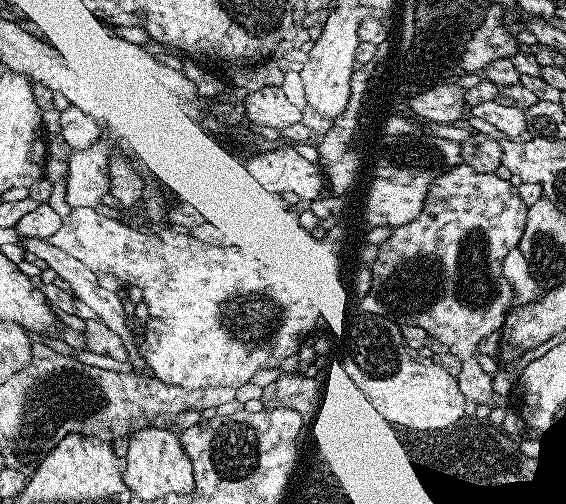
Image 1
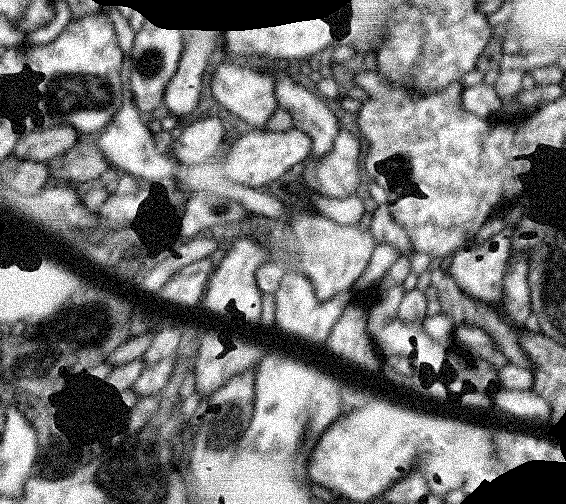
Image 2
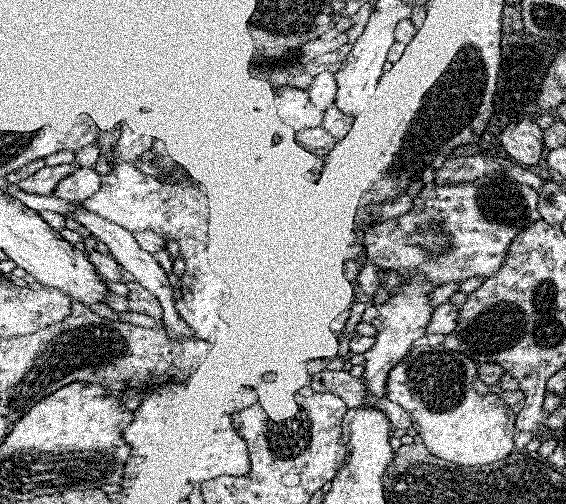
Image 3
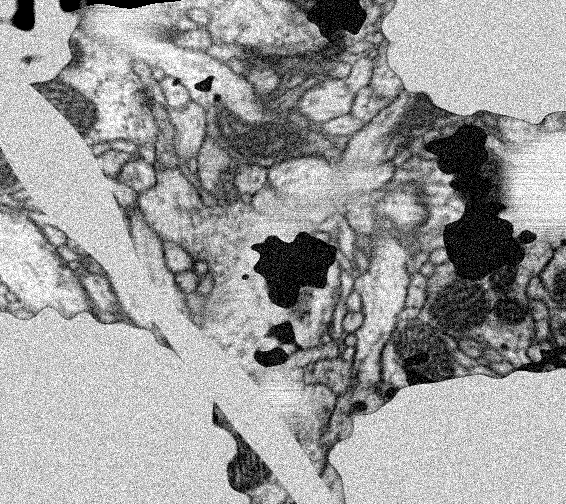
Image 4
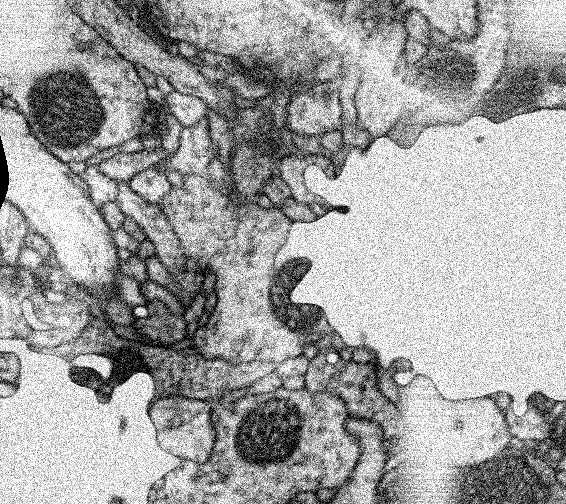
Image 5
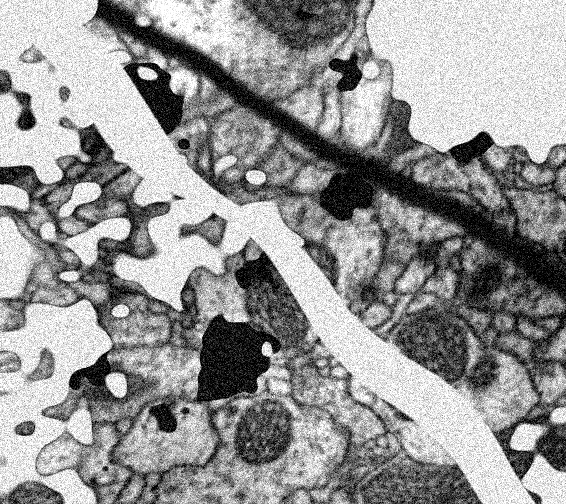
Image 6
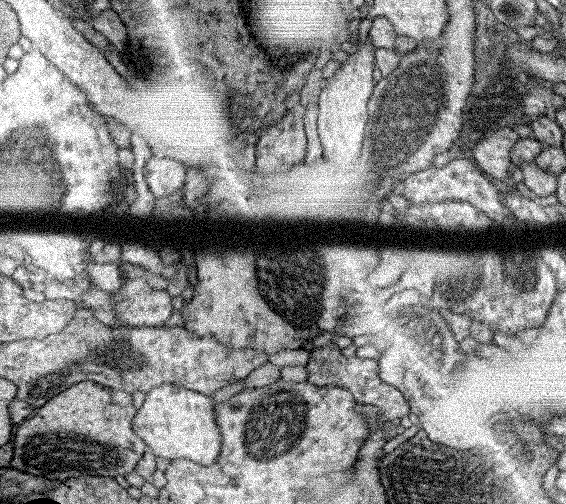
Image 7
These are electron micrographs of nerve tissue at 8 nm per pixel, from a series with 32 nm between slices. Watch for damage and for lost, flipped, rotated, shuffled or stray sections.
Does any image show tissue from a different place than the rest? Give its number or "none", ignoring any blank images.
2

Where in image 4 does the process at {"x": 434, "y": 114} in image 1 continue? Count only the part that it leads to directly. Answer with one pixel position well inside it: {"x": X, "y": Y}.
{"x": 520, "y": 127}

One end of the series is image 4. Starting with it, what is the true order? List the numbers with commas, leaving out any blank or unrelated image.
4, 3, 1, 5, 7, 6

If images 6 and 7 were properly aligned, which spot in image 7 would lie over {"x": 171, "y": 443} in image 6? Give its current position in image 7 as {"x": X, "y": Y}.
{"x": 178, "y": 431}

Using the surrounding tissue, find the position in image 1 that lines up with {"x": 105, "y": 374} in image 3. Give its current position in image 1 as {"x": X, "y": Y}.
{"x": 93, "y": 423}

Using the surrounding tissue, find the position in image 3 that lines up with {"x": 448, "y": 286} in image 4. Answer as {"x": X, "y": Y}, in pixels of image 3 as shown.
{"x": 484, "y": 311}

